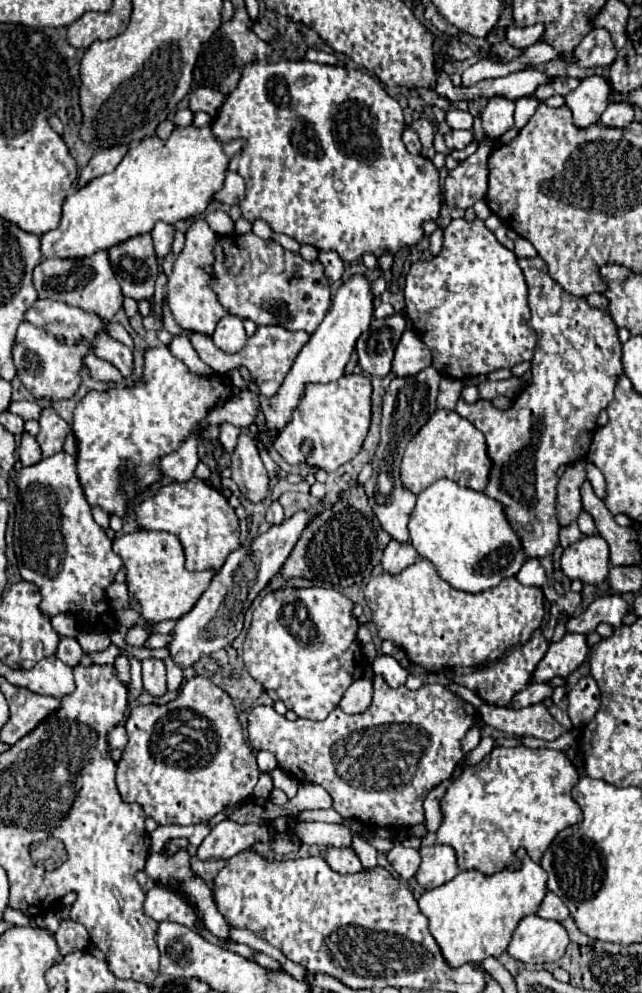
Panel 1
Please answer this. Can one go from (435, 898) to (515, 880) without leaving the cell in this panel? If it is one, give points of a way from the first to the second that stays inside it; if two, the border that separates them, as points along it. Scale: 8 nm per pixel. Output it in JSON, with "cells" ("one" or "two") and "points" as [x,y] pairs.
{"cells":"one","points":[[444,896]]}

